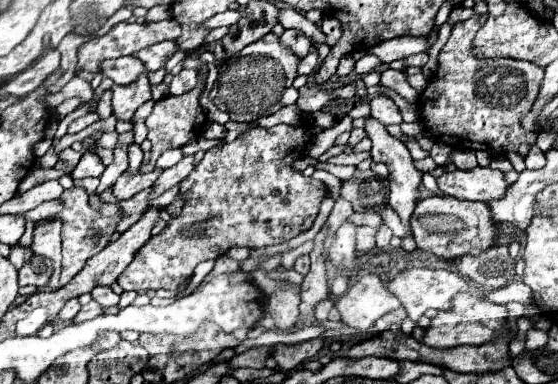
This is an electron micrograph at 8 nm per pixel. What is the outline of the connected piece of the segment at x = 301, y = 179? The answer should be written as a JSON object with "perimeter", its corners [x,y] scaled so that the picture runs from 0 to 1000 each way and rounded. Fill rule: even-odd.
{"perimeter":[[[543,315],[536,326],[504,320],[486,336],[453,331],[432,346],[421,367],[400,383],[375,388],[360,414],[360,424],[342,445],[342,456],[324,471],[324,503],[335,503],[328,549],[306,570],[306,581],[292,596],[292,607],[271,617],[256,638],[256,648],[242,659],[242,674],[228,690],[210,737],[224,758],[246,758],[246,763],[260,763],[263,753],[314,758],[335,742],[349,695],[360,680],[389,674],[421,638],[435,638],[446,648],[471,638],[496,638],[550,602],[561,586],[572,555],[575,518],[586,503],[579,471],[547,461],[543,445],[525,435],[525,419],[547,404],[547,388],[557,362],[561,362],[561,331],[554,315]]]}

